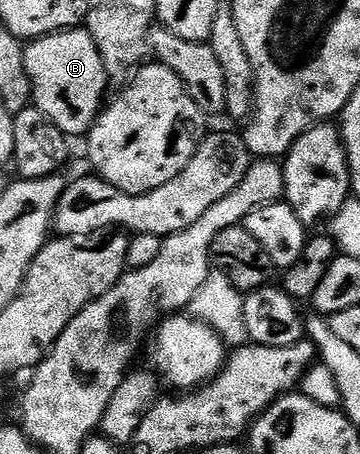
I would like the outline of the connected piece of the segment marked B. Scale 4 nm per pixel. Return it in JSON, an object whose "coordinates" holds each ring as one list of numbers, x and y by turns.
{"coordinates":[[72,29,70,31,58,31,55,35,46,35,40,39,28,42,25,47,25,69,27,70,27,76,31,82,31,98,34,106,39,108,39,112,44,115,47,120,52,123,57,129,61,129,64,135,68,137,86,136,87,132,91,130,91,127,95,123,95,118,98,117,101,108,104,106,105,98,103,99,103,90,106,89,107,83,109,84,109,76,105,65,101,61,101,53,97,49,97,45,93,41,93,37,87,32,86,29]]}

